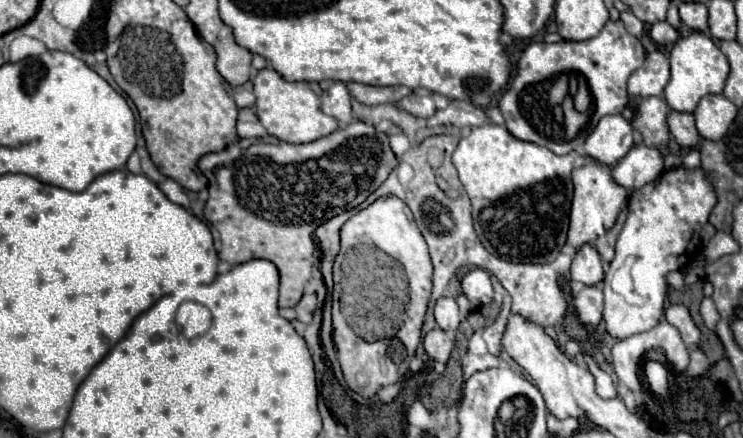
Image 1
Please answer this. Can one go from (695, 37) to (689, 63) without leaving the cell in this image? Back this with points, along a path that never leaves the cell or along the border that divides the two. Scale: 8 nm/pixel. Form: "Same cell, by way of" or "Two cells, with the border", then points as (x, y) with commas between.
Same cell, by way of (689, 61)

